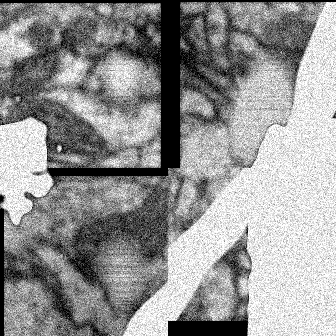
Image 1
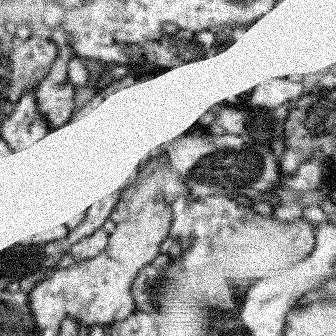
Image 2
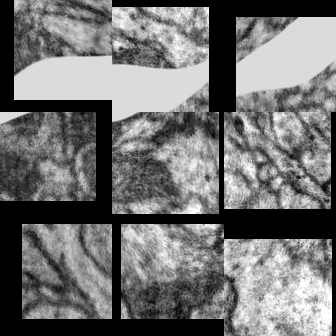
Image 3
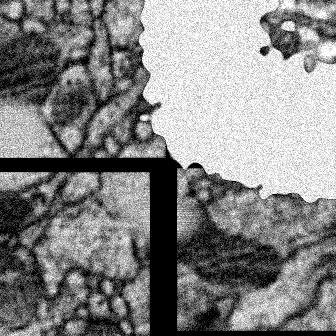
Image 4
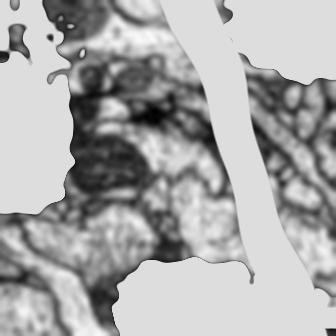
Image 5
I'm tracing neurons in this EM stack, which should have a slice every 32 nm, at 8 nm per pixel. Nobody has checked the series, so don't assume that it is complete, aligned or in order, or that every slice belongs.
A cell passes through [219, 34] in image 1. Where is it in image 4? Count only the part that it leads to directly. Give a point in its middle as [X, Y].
[100, 64]

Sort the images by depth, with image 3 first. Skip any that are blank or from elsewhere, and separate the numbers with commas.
3, 2, 5, 4, 1

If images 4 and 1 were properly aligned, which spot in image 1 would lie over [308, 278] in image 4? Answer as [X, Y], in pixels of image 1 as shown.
[50, 276]

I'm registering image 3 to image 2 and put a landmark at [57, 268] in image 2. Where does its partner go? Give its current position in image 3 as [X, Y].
[324, 265]

